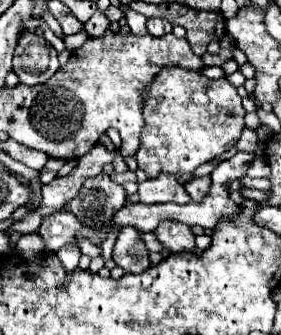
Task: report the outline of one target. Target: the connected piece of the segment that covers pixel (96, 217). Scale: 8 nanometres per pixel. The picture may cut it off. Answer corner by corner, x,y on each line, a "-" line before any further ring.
100,173
84,181
76,199
68,203
68,209
86,219
88,225
110,223
114,211
118,211
126,201
126,193
122,185
112,181
108,173

